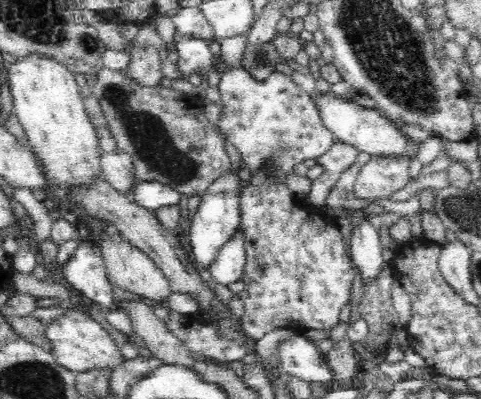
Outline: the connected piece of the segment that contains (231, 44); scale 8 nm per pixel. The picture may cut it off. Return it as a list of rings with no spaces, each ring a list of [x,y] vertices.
[[[246,34],[226,38],[220,44],[223,71],[218,84],[222,102],[219,128],[242,158],[236,167],[254,189],[286,185],[288,176],[296,174],[298,164],[320,158],[335,138],[321,121],[310,94],[304,92],[292,76],[272,72],[263,81],[252,77],[252,71],[242,63]]]

